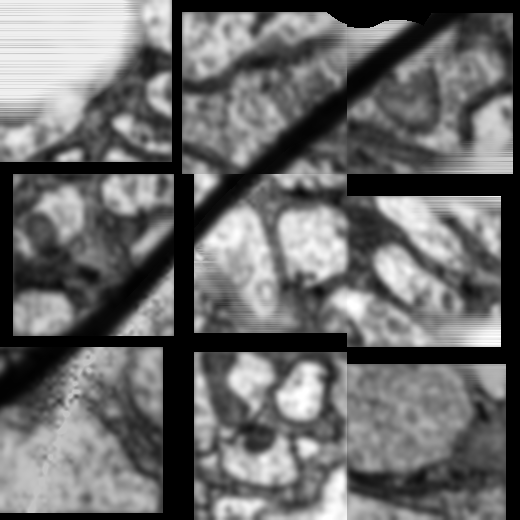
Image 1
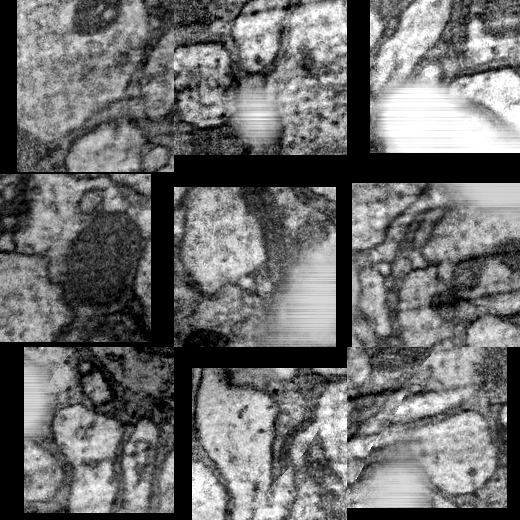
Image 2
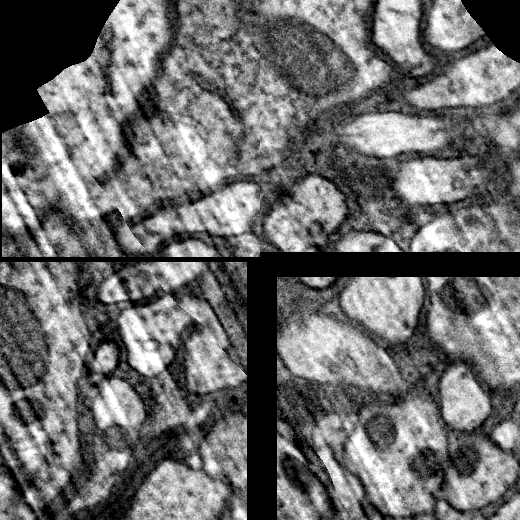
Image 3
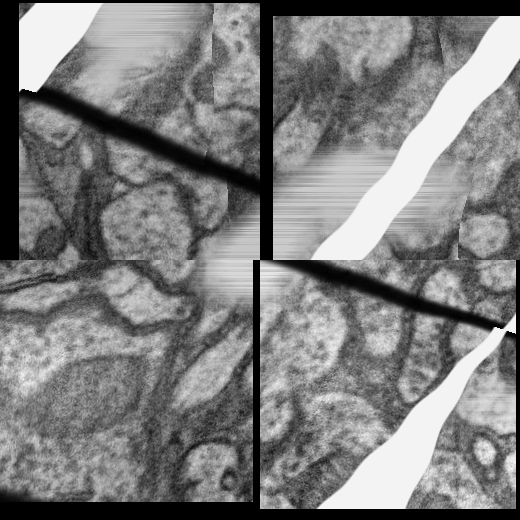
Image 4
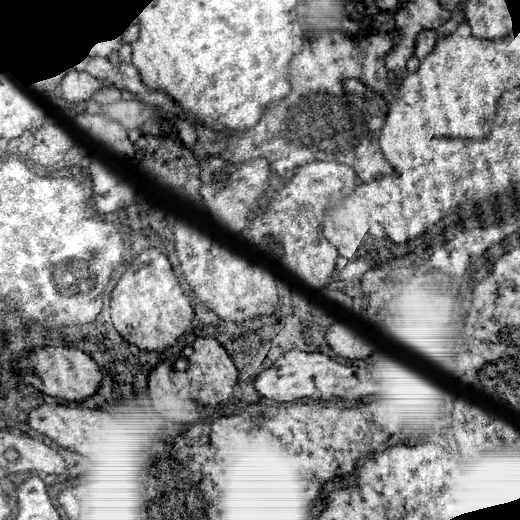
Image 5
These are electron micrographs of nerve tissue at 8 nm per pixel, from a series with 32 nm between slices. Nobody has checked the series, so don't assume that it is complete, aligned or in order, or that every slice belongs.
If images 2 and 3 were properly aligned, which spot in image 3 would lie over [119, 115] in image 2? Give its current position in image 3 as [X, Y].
[519, 192]

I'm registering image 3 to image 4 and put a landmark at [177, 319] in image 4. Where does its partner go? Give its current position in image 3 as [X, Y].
[402, 69]

